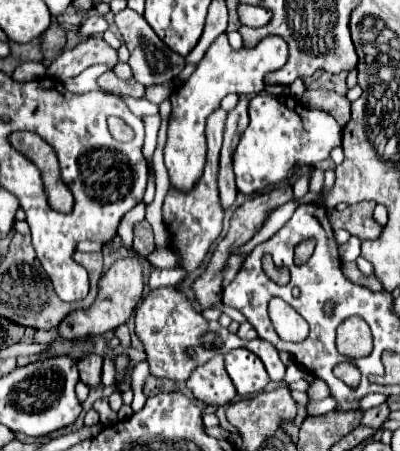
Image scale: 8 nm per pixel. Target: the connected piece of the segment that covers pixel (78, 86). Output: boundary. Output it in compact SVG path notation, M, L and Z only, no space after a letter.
M88 67L88 69L82 71L80 75L66 79L66 81L64 81L64 87L68 87L68 91L72 91L72 93L101 91L108 94L108 92L100 89L98 83L96 83L96 79L98 79L104 71L108 71L108 69L110 69L110 67Z

